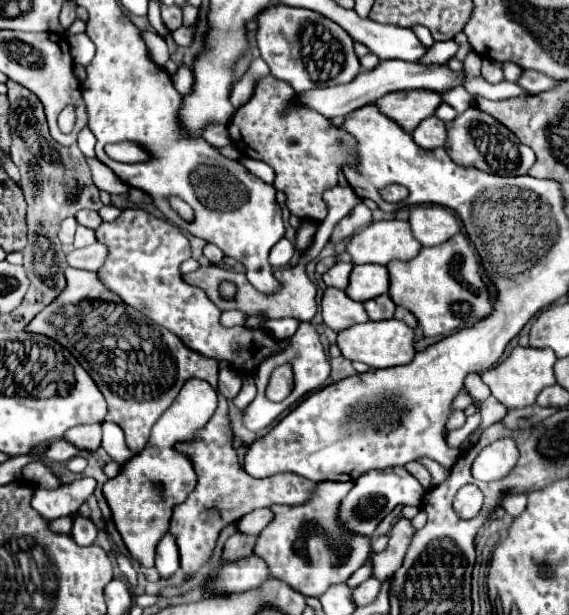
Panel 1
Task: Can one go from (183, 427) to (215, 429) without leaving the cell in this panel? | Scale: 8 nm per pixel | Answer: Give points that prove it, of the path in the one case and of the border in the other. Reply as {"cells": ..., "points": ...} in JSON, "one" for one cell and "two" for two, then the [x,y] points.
{"cells":"two","points":[[197,483],[192,460],[184,456],[184,454],[176,452],[174,446],[178,442],[189,442],[198,430],[204,428],[216,411],[218,394]]}

